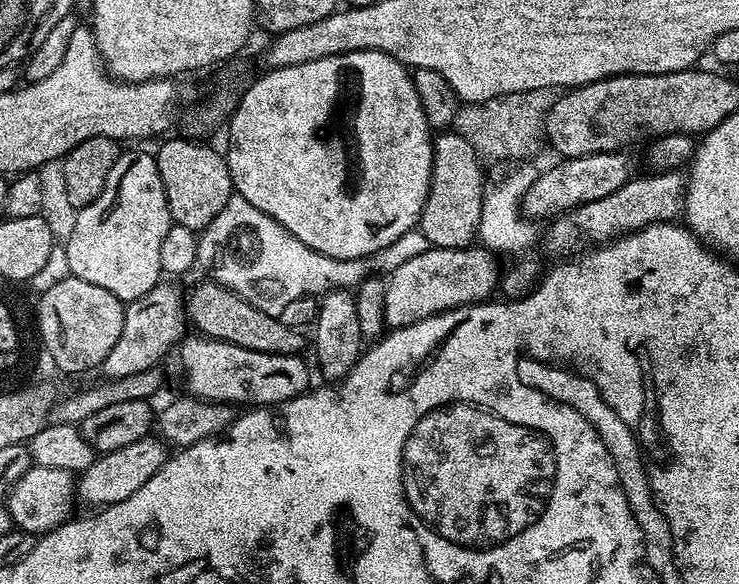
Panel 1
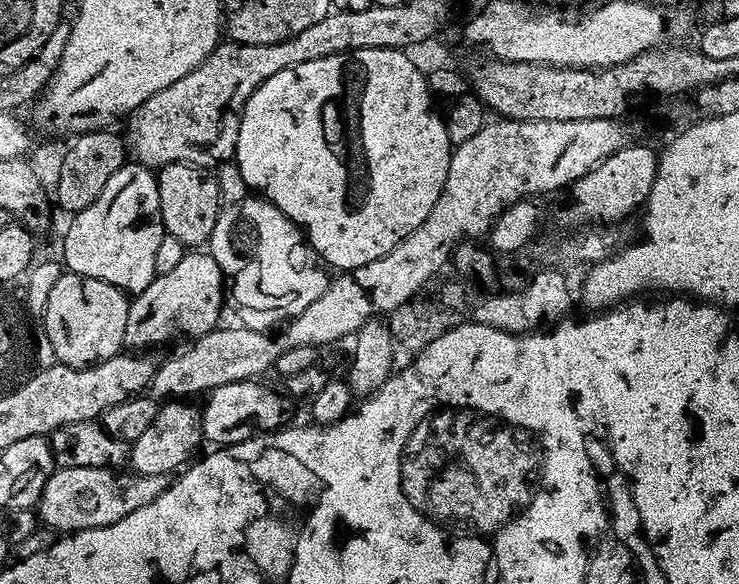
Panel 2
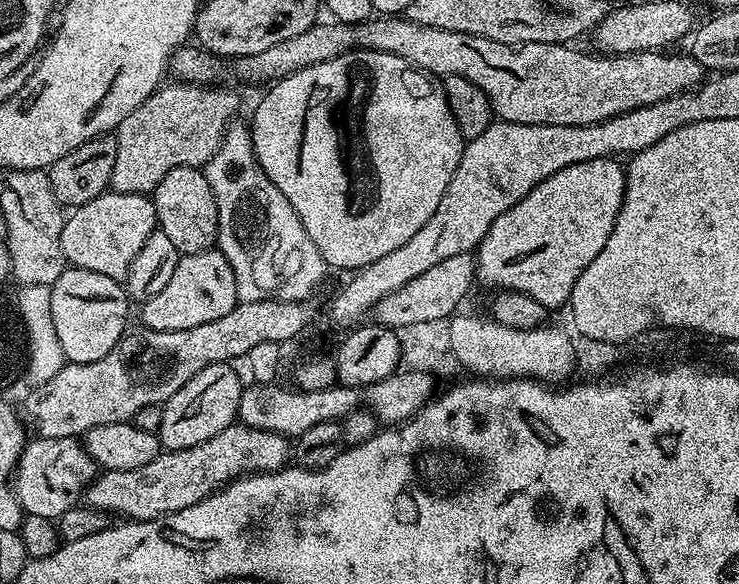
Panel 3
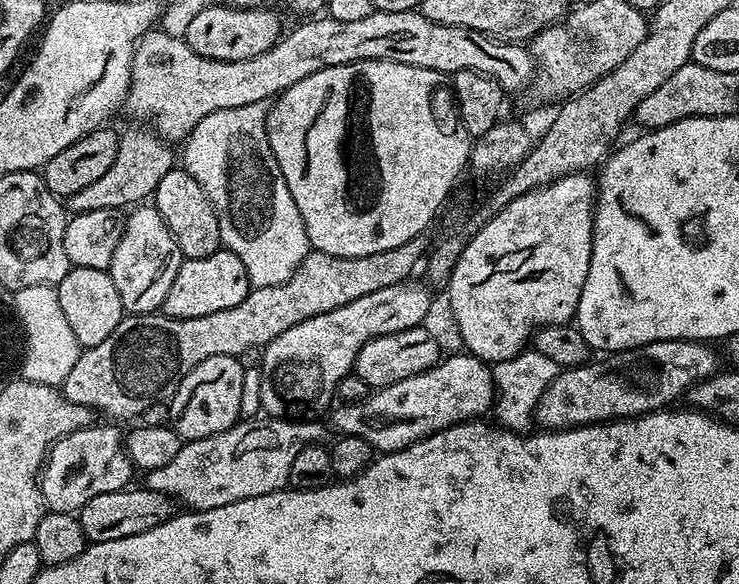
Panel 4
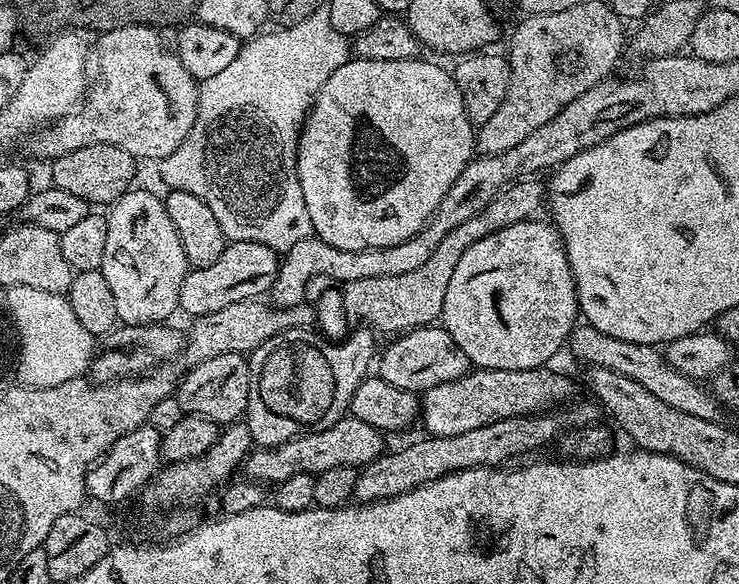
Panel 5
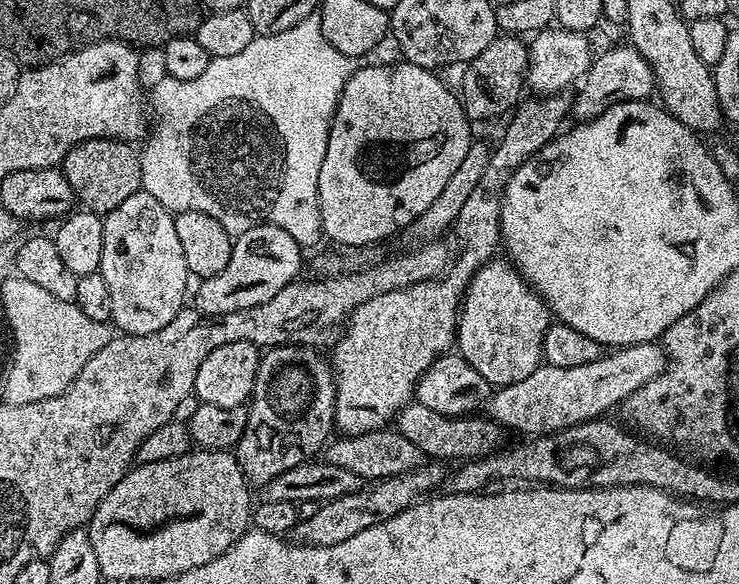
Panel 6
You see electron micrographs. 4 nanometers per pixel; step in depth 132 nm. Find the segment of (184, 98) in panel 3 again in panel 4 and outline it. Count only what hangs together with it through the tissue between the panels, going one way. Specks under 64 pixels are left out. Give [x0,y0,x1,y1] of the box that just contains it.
[66,126,174,213]

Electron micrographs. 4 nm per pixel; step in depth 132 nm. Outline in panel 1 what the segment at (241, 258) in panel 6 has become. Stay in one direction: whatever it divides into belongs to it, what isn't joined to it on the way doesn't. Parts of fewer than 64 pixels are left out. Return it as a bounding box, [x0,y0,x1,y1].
[102,282,186,380]

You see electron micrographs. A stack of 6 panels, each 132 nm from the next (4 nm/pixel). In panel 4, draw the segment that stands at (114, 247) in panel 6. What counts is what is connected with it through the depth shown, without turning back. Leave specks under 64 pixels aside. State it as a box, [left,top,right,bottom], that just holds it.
[110,206,182,314]

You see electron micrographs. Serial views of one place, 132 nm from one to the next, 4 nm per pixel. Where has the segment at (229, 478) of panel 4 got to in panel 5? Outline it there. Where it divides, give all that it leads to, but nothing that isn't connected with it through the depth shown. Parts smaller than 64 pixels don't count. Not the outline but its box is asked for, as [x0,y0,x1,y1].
[242,414,385,486]

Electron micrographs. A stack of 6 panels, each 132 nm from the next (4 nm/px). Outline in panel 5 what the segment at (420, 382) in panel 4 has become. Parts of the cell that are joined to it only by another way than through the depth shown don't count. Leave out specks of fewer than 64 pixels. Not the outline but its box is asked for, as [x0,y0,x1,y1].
[419,367,576,437]

